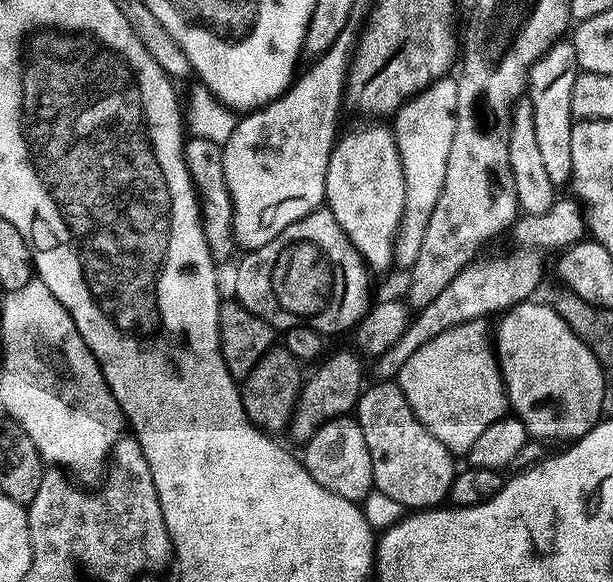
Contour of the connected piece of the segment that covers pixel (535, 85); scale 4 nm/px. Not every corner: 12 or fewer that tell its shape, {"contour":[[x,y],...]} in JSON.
{"contour":[[569,41],[551,46],[527,78],[526,98],[549,181],[570,184],[573,85]]}

